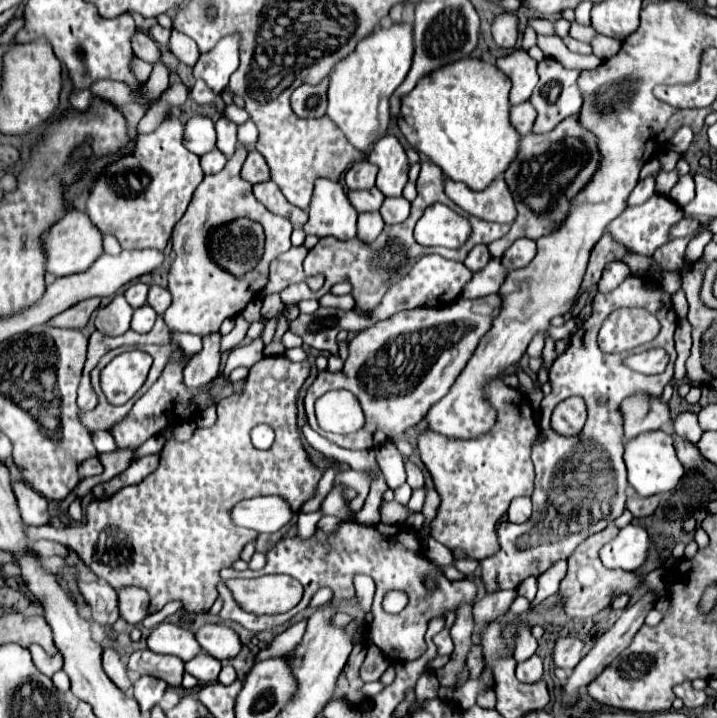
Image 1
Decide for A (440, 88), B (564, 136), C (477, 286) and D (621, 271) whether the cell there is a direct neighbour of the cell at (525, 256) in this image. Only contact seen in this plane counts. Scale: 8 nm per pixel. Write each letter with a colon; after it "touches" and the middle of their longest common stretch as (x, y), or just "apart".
A: apart
B: touches (514, 241)
C: touches (503, 264)
D: apart

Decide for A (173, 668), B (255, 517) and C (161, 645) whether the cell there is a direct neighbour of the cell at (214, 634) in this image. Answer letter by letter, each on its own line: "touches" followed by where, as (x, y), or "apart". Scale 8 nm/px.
A: apart
B: apart
C: touches (196, 640)

